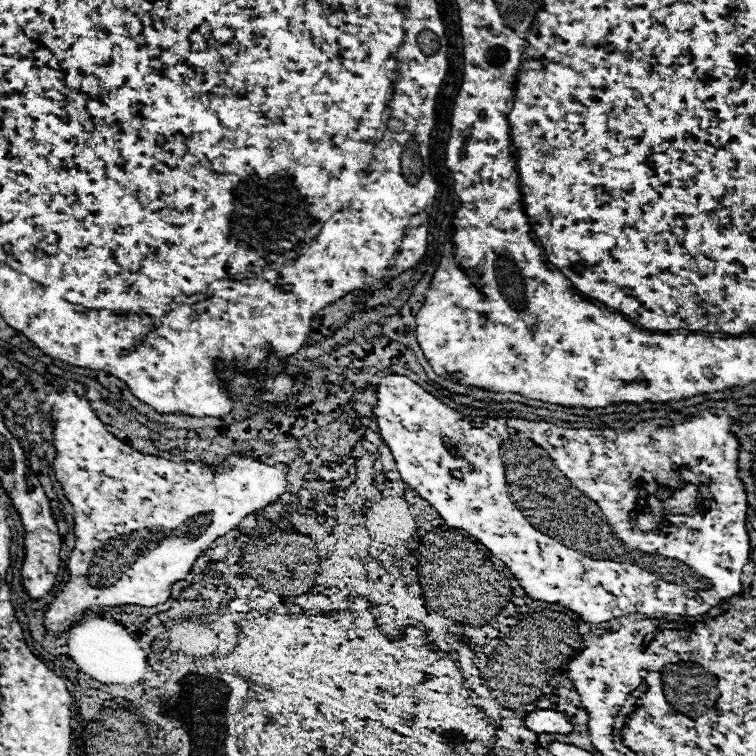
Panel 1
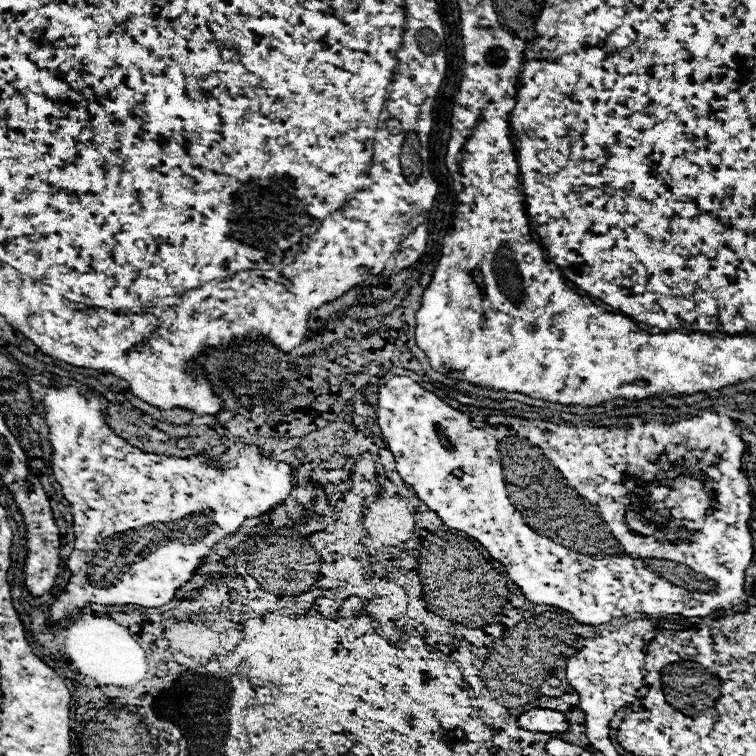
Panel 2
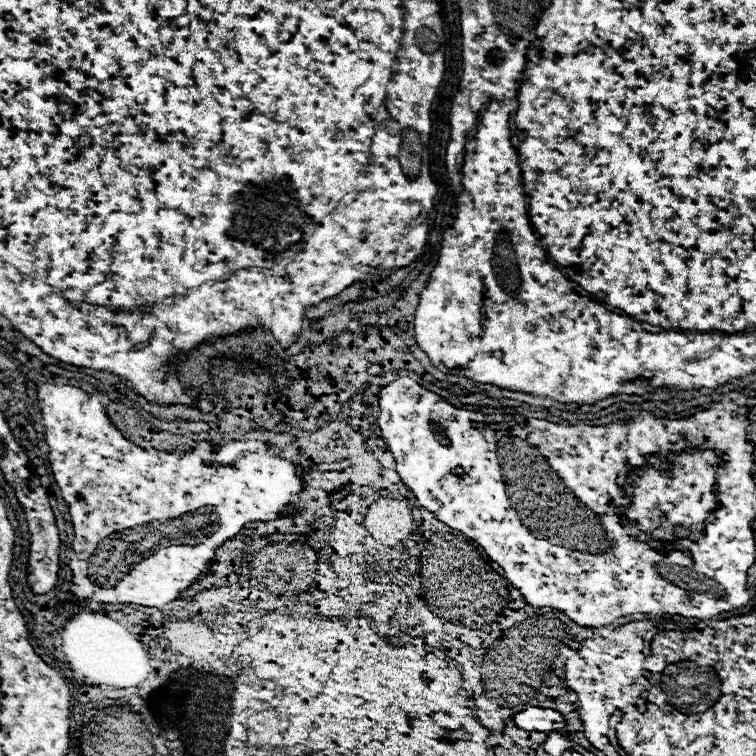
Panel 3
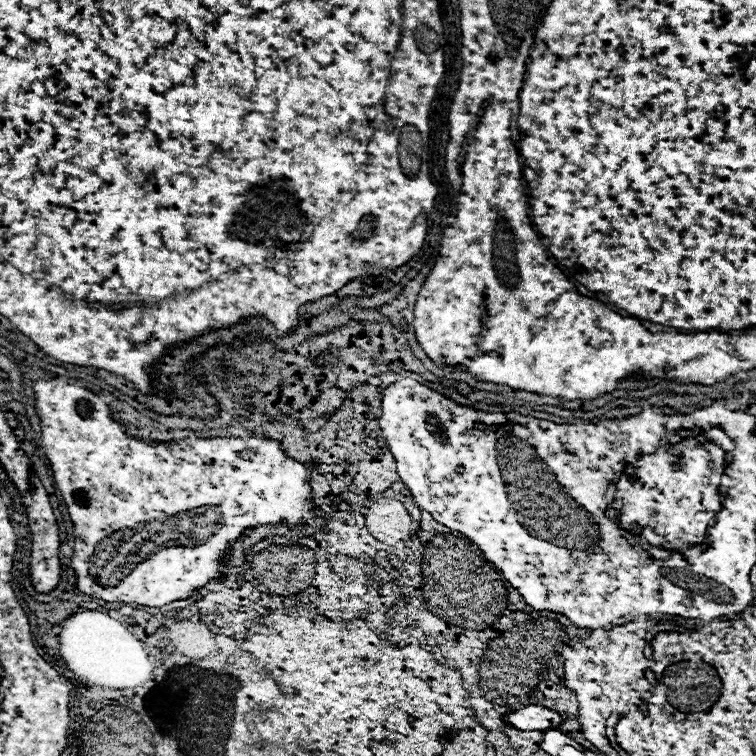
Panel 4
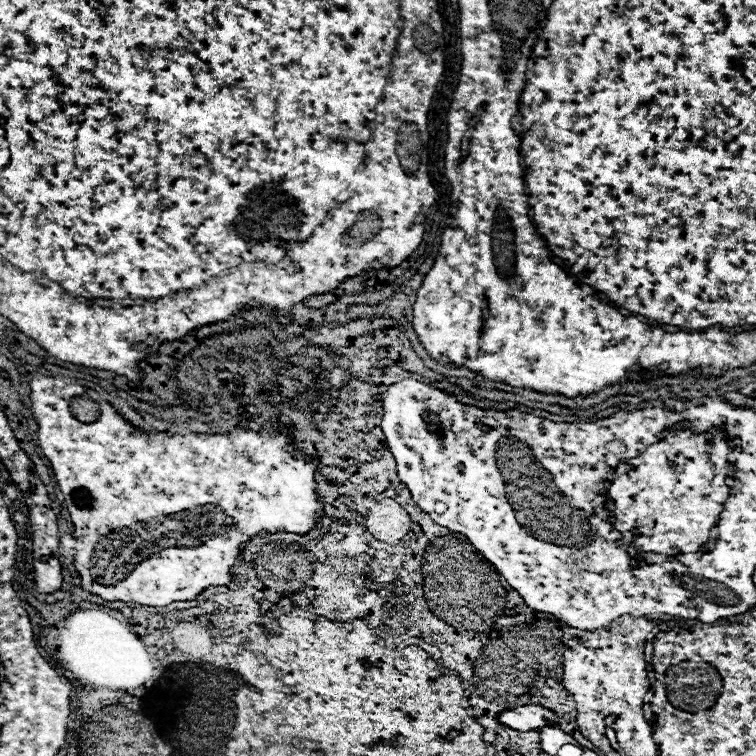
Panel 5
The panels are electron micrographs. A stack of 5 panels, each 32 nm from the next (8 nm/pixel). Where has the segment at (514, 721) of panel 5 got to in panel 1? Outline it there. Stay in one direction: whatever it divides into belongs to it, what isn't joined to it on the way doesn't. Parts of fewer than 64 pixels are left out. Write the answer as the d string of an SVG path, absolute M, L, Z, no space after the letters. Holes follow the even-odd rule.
M534 710L524 718L524 726L534 732L544 734L570 734L574 730L574 724L570 718L562 712L554 710Z

